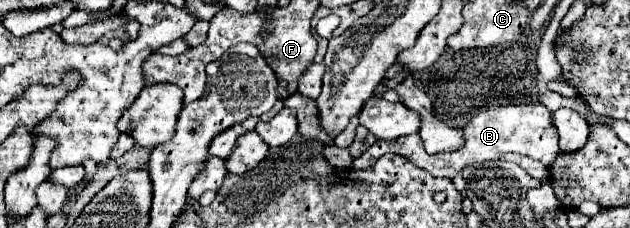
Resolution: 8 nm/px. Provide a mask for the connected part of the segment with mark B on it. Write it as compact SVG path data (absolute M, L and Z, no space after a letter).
M540 102L490 106L484 112L478 112L468 122L468 126L464 128L464 138L466 138L466 144L460 150L440 152L440 154L428 154L424 150L424 144L422 144L420 136L402 136L398 140L392 140L390 144L392 144L394 154L408 158L412 164L428 170L434 176L446 176L446 178L454 178L468 164L498 160L506 152L518 152L518 154L536 158L544 166L550 166L554 162L554 156L560 152L559 135L553 125L552 114Z

